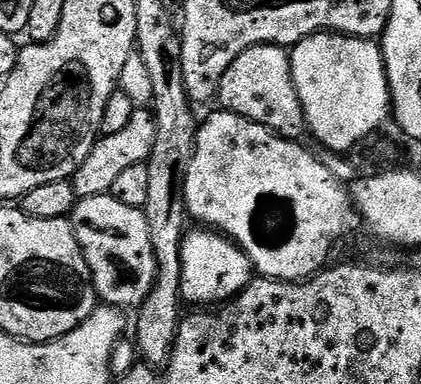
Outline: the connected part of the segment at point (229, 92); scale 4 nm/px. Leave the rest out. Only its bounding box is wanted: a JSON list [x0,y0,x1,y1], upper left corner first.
[218,46,306,139]

